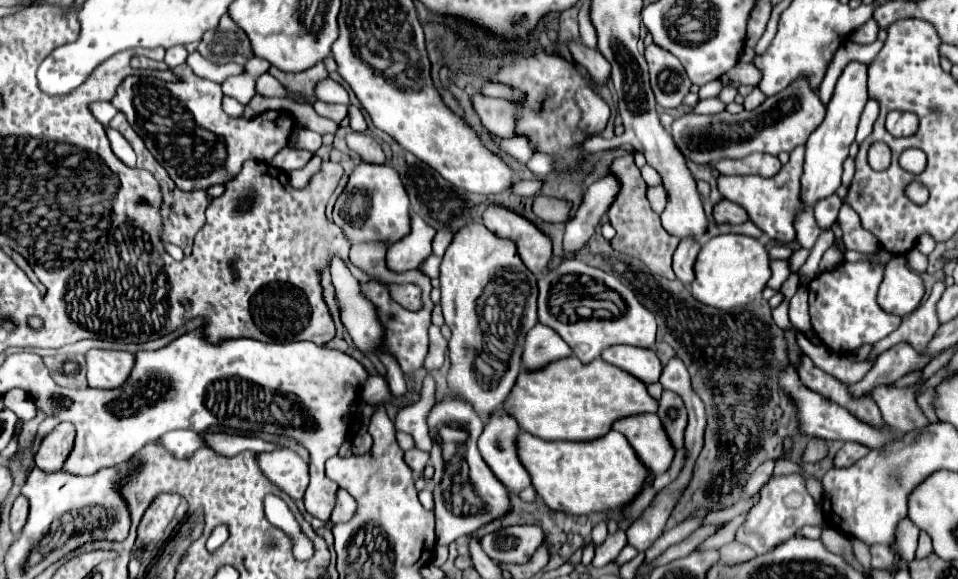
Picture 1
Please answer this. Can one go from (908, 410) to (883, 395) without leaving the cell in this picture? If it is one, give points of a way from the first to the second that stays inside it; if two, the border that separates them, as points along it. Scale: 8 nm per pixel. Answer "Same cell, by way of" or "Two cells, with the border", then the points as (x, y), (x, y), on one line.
Same cell, by way of (892, 409)

